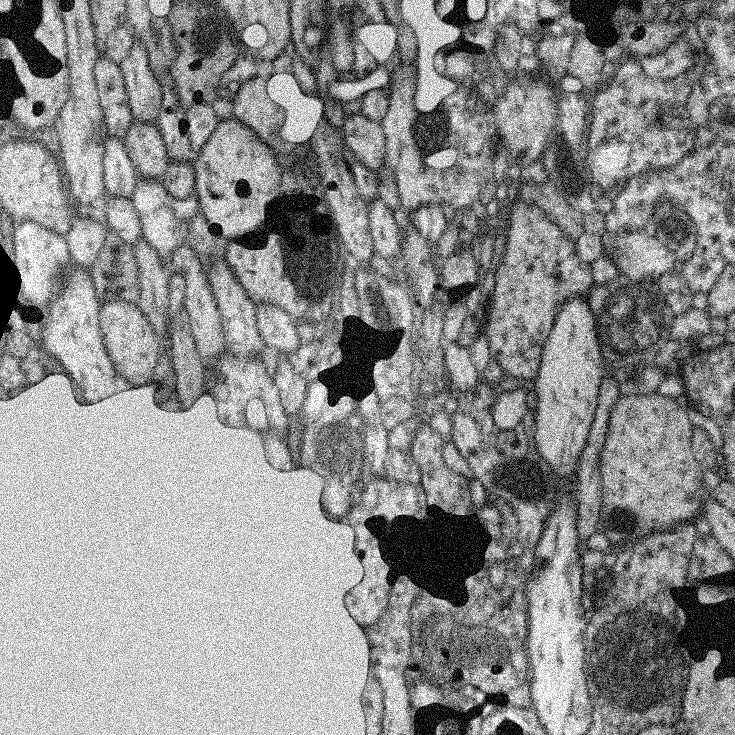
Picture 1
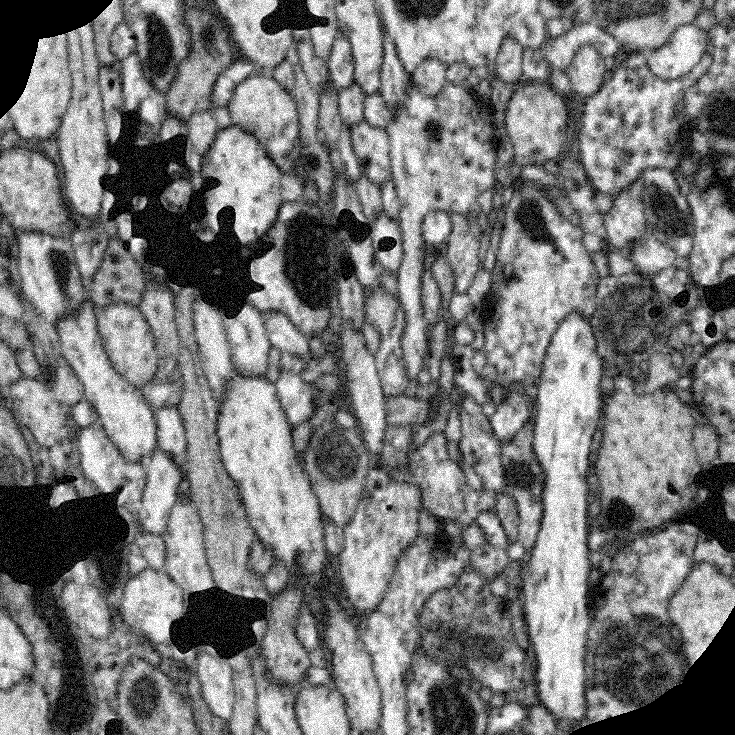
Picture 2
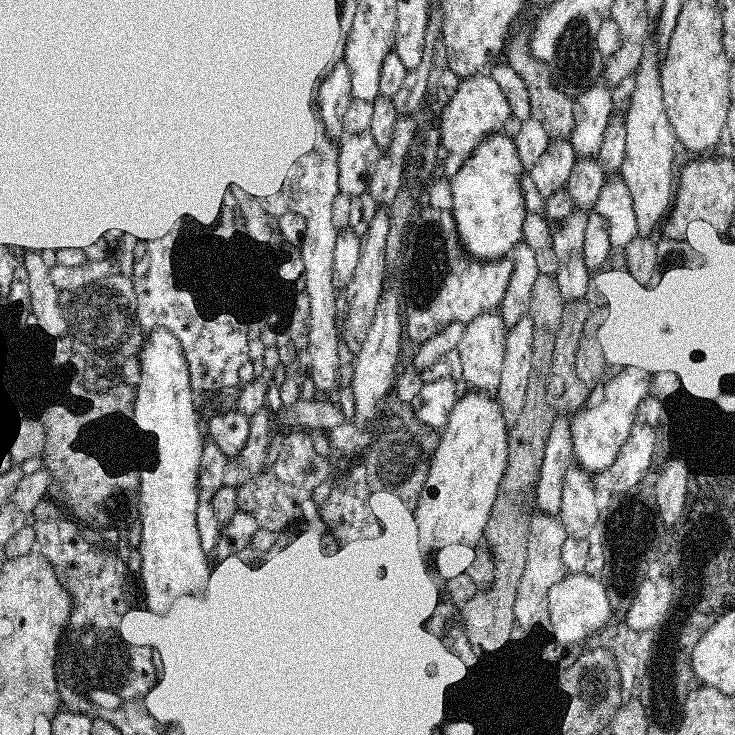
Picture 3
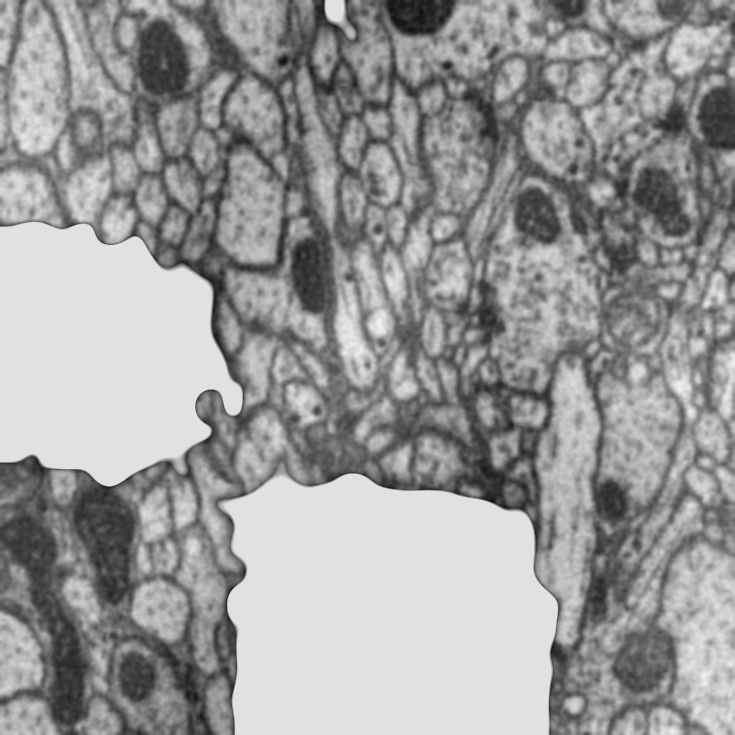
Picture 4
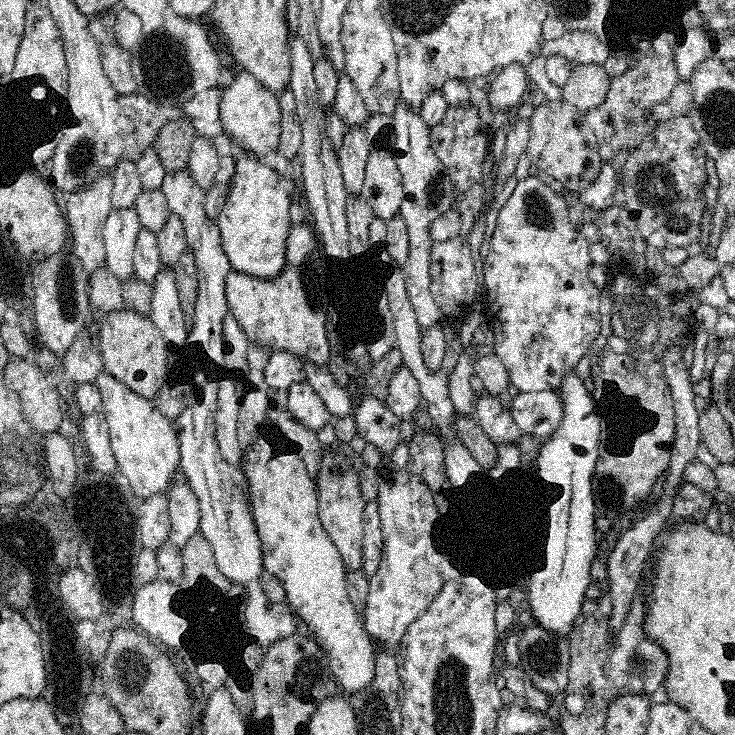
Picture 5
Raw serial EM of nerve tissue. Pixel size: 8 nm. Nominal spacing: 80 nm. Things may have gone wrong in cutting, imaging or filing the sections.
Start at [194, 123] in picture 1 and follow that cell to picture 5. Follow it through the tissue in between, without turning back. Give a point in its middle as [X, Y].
[204, 161]

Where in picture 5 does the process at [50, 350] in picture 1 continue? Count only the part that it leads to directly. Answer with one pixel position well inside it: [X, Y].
[147, 451]

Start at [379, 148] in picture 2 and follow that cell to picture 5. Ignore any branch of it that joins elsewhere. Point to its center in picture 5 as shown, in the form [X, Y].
[383, 185]

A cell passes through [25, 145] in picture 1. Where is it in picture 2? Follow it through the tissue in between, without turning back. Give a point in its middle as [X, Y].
[25, 184]

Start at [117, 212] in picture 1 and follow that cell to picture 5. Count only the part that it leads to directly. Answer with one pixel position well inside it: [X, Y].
[147, 260]

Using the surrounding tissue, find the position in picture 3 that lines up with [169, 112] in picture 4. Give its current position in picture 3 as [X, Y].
[565, 112]

